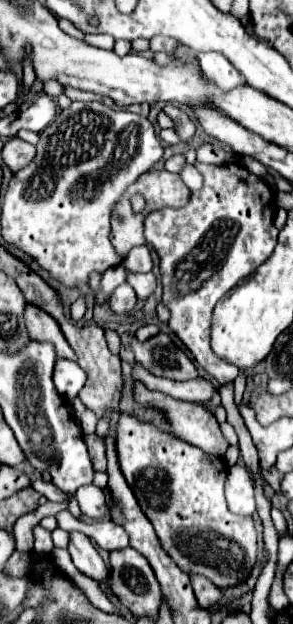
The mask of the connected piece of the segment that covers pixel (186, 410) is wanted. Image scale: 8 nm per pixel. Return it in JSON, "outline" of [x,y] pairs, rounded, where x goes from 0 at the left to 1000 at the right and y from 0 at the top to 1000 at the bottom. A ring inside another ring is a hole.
{"outline":[[[454,611],[454,633],[461,633],[461,646],[474,652],[515,652],[529,659],[543,659],[556,665],[556,671],[577,678],[577,694],[597,697],[604,704],[625,704],[631,710],[645,713],[666,713],[679,720],[693,720],[700,726],[713,729],[768,729],[775,723],[775,710],[768,710],[768,700],[754,697],[754,688],[747,688],[747,678],[734,671],[734,665],[686,646],[638,646],[638,643],[597,643],[543,627],[515,627],[502,623],[481,611]]]}

